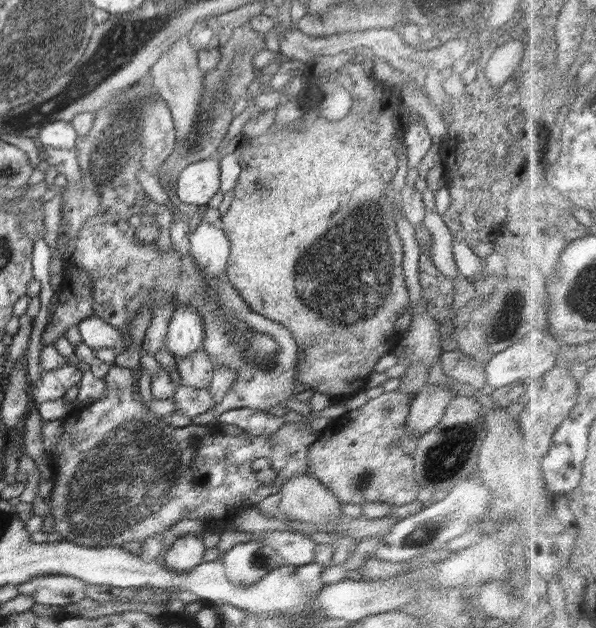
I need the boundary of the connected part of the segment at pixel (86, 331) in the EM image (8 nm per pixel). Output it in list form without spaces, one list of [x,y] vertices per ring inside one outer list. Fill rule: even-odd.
[[[91,316],[77,323],[77,331],[80,333],[82,341],[91,349],[101,349],[101,347],[111,347],[116,352],[124,352],[129,349],[131,341],[127,342],[123,338],[121,331],[105,323],[103,318]]]

